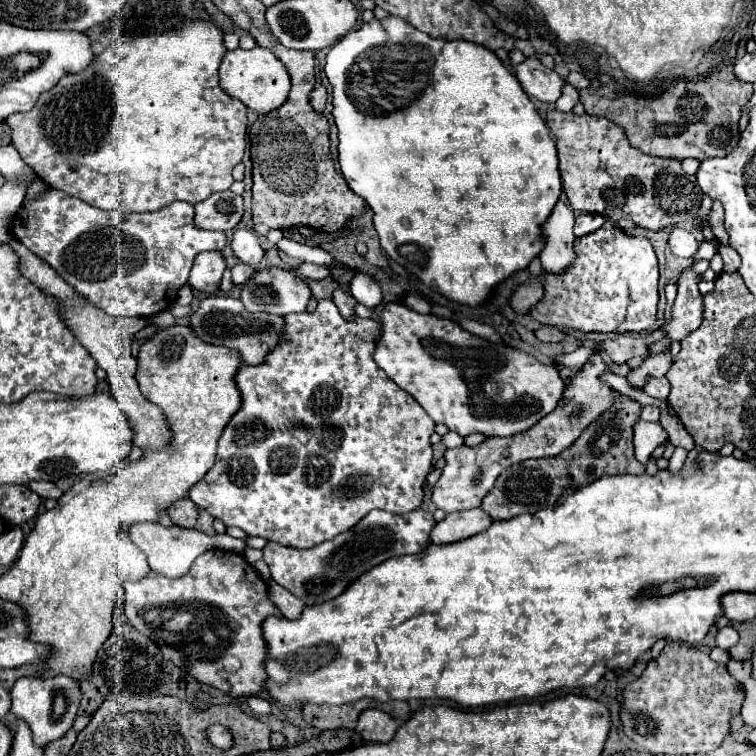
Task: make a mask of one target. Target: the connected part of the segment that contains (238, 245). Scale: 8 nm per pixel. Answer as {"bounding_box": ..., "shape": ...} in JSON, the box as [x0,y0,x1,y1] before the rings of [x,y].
{"bounding_box":[231,229,263,265],"shape":[[[237,229],[231,241],[233,253],[247,265],[257,265],[263,259],[263,249],[257,241],[257,237],[247,229]]]}

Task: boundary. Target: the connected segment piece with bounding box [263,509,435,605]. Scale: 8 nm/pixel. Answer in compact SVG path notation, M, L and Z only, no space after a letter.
M415 509L415 511L409 511L405 515L393 515L393 513L385 513L385 511L371 511L353 529L325 541L323 545L315 545L311 549L293 549L293 547L285 547L285 545L277 545L277 543L269 541L267 547L263 549L263 561L269 565L271 579L275 583L279 583L287 591L291 591L305 605L315 605L315 603L337 597L337 593L345 591L345 585L349 585L351 581L361 577L361 573L367 573L371 567L379 565L381 561L387 561L387 559L397 557L397 555L421 553L429 545L429 533L433 531L433 527L435 527L433 515L429 511L423 511L423 509Z

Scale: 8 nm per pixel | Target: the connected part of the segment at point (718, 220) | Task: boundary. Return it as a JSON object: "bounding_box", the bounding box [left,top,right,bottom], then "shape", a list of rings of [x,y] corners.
{"bounding_box":[707,199,729,245],"shape":[[[713,199],[713,209],[711,209],[709,217],[707,217],[707,223],[709,223],[709,229],[713,231],[717,243],[719,245],[729,245],[727,231],[723,227],[723,205],[717,199]]]}

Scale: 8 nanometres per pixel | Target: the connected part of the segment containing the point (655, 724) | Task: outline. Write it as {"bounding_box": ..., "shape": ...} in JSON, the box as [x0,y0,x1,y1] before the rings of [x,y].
{"bounding_box":[621,641,745,755],"shape":[[[669,641],[661,655],[649,661],[643,675],[625,687],[623,697],[625,701],[621,707],[621,723],[627,737],[655,755],[691,755],[709,753],[723,743],[731,731],[731,717],[741,711],[745,689],[735,677],[729,675],[725,665],[711,661],[709,653],[693,649],[687,643]]]}

